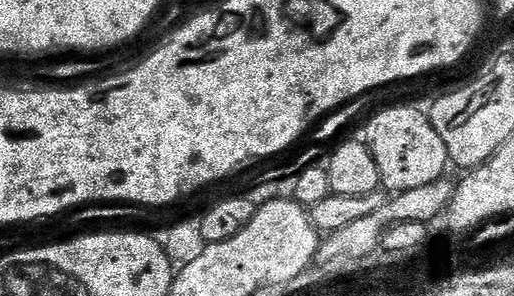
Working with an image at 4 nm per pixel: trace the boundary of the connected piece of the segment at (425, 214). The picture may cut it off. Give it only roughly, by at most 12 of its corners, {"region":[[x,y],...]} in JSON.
{"region":[[454,182],[394,193],[379,211],[330,233],[322,258],[369,257],[393,225],[428,226],[448,210]]}

